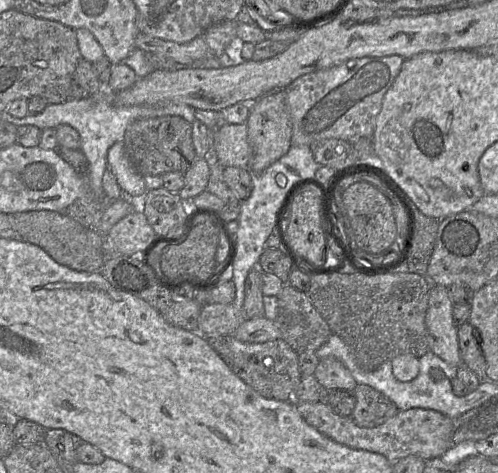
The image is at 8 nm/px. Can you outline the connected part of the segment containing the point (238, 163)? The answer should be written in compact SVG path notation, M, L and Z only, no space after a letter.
M246 123L222 124L214 132L214 155L218 163L223 167L248 168L250 144Z

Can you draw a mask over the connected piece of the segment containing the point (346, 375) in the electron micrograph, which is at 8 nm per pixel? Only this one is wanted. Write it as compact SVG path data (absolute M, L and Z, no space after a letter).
M333 357L320 359L314 377L328 391L354 391L358 383L345 367Z

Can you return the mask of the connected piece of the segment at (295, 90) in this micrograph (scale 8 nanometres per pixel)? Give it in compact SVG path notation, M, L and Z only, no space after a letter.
M400 55L362 57L340 65L302 75L285 88L286 106L292 124L291 145L307 145L336 138L353 142L361 137L372 138L383 98L398 76L404 58Z

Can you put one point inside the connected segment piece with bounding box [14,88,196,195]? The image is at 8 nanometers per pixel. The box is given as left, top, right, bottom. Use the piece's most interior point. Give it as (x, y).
(100, 124)

